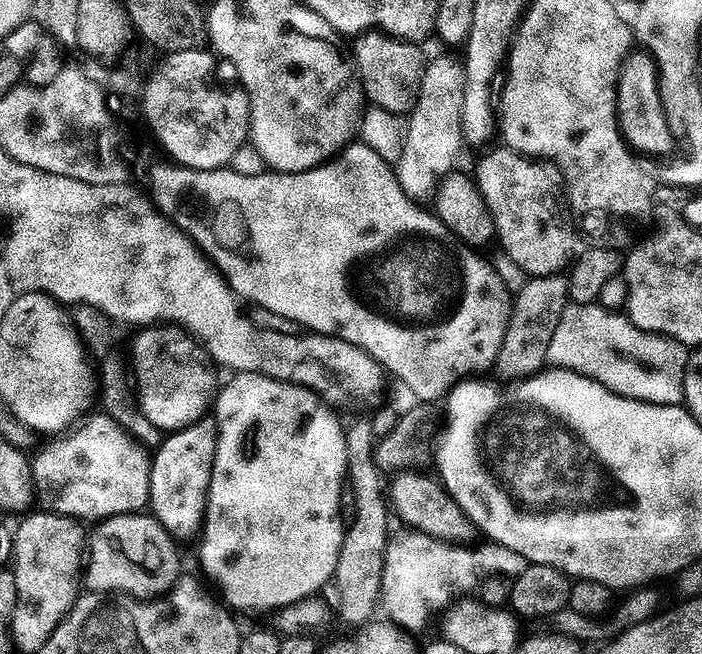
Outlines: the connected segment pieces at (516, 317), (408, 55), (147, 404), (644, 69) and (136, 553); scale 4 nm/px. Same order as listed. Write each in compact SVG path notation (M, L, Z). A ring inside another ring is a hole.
M564 274L534 276L525 279L520 293L517 296L515 293L508 329L494 365L495 371L500 371L499 375L507 381L532 376L548 364L546 349L550 347L550 338L554 338L554 330L558 330L558 322L570 303L569 281Z
M381 30L361 32L355 37L356 45L350 48L350 55L356 65L356 75L364 87L364 95L369 105L390 110L397 114L407 114L416 105L420 93L420 83L424 78L426 55L419 43L389 35Z
M171 322L144 326L137 332L140 333L132 340L130 376L142 414L146 414L146 418L150 418L150 422L154 422L154 426L158 426L164 434L201 420L218 391L217 369L204 351L203 344Z
M639 51L629 53L620 68L616 86L617 123L625 143L633 151L650 156L664 156L671 152L674 138L668 126L668 112L660 94L659 69L650 52Z
M151 514L112 516L103 521L86 544L82 584L90 592L123 594L133 600L155 600L176 585L182 568L176 565L174 538Z

